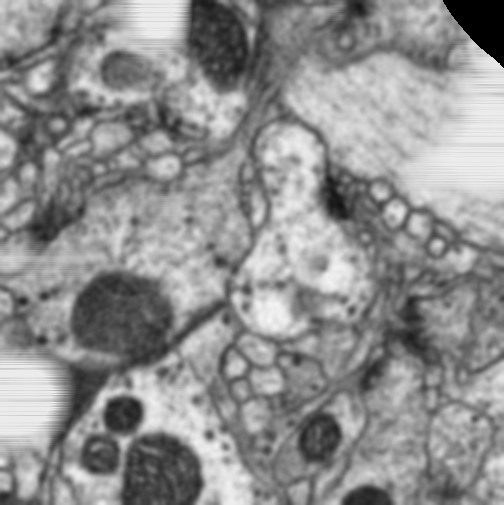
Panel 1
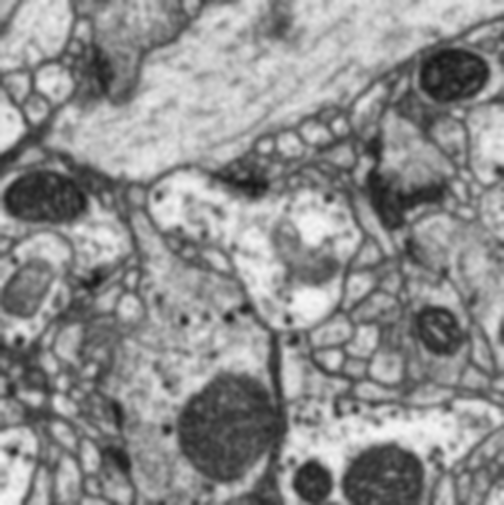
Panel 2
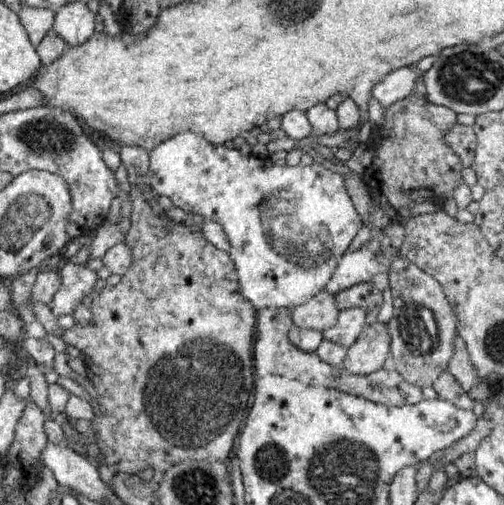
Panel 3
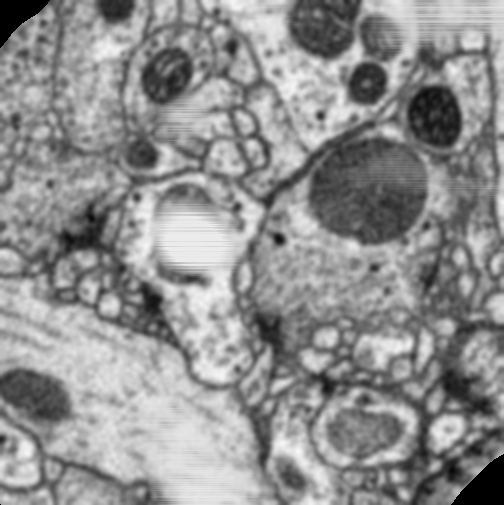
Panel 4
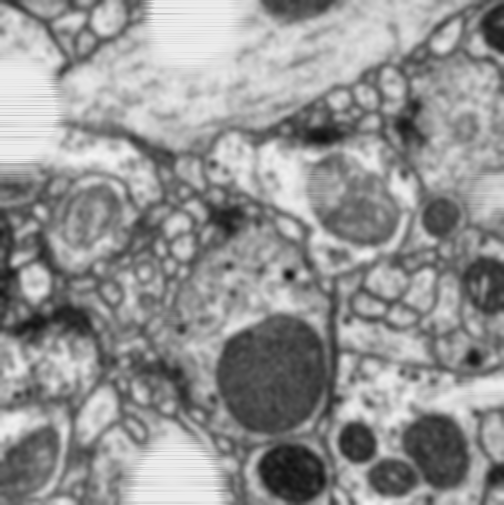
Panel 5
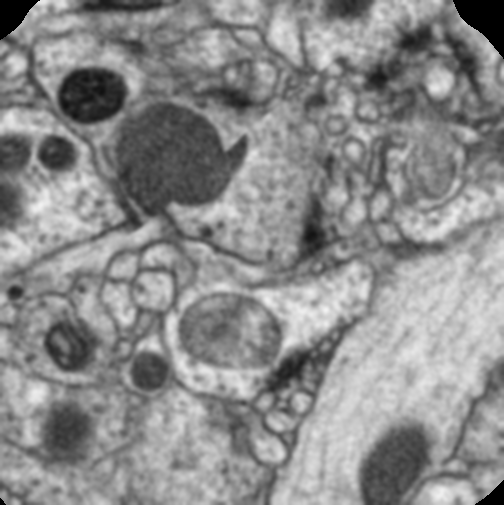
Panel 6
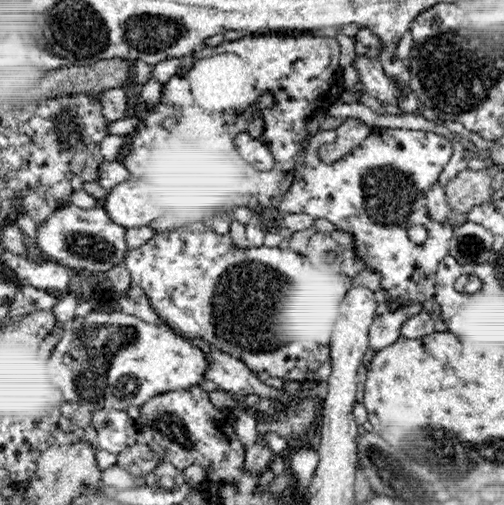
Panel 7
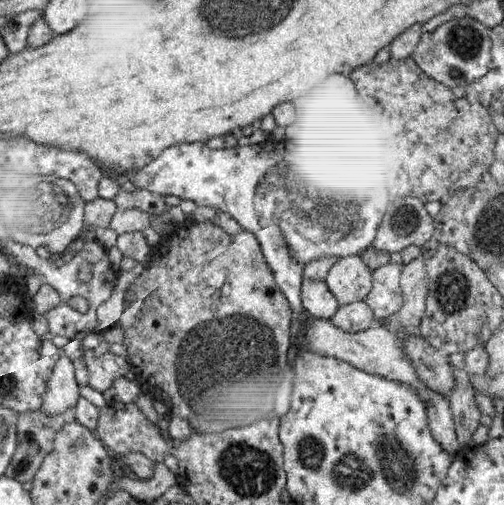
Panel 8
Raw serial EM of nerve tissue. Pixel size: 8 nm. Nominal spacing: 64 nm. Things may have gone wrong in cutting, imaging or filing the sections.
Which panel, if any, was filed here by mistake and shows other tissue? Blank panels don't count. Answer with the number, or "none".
7

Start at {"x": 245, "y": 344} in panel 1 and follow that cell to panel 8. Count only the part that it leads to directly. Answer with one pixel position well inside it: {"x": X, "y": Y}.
{"x": 350, "y": 280}

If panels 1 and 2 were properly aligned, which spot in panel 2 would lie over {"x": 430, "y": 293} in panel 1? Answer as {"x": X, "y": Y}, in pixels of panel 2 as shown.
{"x": 376, "y": 157}

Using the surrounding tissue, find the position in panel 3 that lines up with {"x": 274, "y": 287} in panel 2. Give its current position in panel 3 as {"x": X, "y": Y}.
{"x": 260, "y": 262}

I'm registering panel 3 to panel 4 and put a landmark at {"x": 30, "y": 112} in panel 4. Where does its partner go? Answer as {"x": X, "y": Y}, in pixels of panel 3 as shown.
{"x": 490, "y": 206}

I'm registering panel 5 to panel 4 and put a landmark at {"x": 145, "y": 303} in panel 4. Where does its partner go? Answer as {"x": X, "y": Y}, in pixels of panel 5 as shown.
{"x": 319, "y": 130}

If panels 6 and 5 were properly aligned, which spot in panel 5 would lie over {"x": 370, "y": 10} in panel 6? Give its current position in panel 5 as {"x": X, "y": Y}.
{"x": 21, "y": 373}

